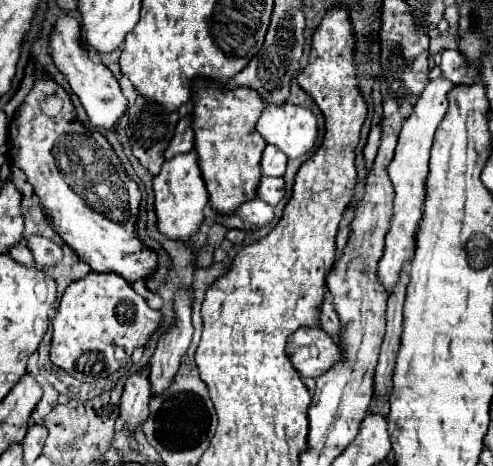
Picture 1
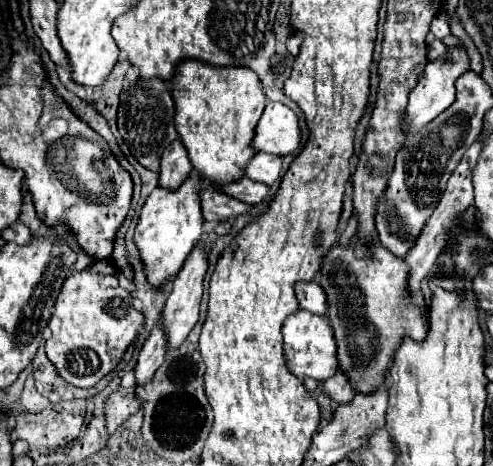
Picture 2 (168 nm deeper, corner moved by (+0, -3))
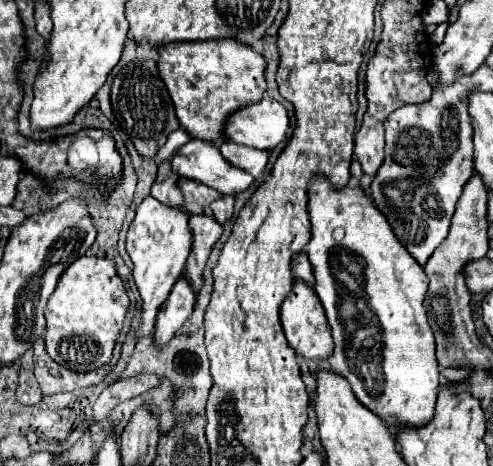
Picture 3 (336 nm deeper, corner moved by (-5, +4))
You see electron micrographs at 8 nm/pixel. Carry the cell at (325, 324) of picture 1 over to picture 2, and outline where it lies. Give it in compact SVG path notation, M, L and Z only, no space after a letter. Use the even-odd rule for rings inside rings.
M315 281L309 283L297 283L297 301L301 309L313 313L313 315L325 315L327 313L327 295L321 285Z

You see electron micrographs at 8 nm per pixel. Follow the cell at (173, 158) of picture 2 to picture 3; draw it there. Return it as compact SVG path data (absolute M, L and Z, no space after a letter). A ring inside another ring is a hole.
M166 160L158 168L158 178L152 186L150 196L156 198L164 206L182 208L182 192L178 188L178 176L174 176L174 172L170 172L170 160Z

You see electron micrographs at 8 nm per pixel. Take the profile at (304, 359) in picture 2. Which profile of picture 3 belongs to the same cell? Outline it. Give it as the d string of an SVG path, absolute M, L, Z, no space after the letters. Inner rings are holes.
M294 278L294 290L290 290L290 294L280 306L280 324L284 328L290 348L294 348L296 354L304 358L316 358L316 360L326 360L330 356L334 348L330 324L326 320L326 314L322 312L322 304L316 292L308 284L304 284L300 278Z

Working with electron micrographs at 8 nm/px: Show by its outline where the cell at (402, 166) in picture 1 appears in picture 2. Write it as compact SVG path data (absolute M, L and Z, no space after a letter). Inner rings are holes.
M449 47L451 59L437 59L427 63L423 77L419 79L417 87L409 93L409 105L405 111L405 119L403 119L403 127L409 129L409 135L419 133L425 125L429 125L437 115L441 115L453 101L455 101L455 79L465 73L465 69L469 69L469 57L465 53L463 47Z

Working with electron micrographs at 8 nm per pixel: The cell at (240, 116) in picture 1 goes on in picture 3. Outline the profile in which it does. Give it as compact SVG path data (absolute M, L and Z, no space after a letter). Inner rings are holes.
M204 40L204 42L174 42L166 44L158 50L158 72L160 78L164 80L168 94L174 102L176 116L180 120L180 126L192 136L192 138L202 138L210 140L214 144L222 144L218 140L218 132L222 132L222 120L234 112L234 108L242 104L252 104L252 100L260 100L262 94L266 92L266 80L264 80L264 70L266 70L266 60L262 54L258 54L252 46L242 44L238 40Z

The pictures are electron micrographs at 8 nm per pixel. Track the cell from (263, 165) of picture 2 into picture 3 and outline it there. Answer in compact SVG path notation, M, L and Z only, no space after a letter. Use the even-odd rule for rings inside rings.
M220 144L218 146L226 162L248 172L254 178L260 178L268 162L268 152L258 152L254 148L238 148L238 144Z

